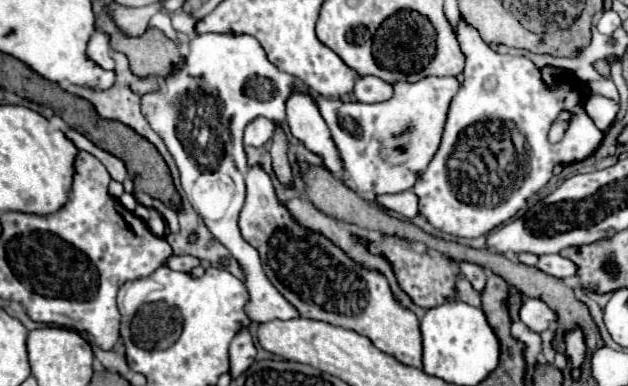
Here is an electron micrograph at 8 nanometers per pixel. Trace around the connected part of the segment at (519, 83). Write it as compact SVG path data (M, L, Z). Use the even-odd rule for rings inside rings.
M460 21L456 35L460 49L466 57L462 73L464 81L460 85L460 91L454 95L450 103L440 149L436 151L434 159L430 161L428 169L420 175L412 191L418 197L420 215L436 229L456 237L482 237L488 235L498 225L512 219L526 205L528 197L540 191L550 181L556 165L570 165L590 157L602 143L604 131L600 131L594 125L592 117L586 113L582 83L576 77L560 75L560 79L556 79L556 87L550 89L542 81L540 69L530 59L502 57L500 53L492 51L482 41L478 31L466 21ZM562 111L570 111L572 119L568 123L562 141L550 143L548 129ZM486 121L502 121L502 123L512 121L514 127L522 133L526 141L524 147L528 151L526 175L520 181L506 181L506 185L516 183L512 185L512 189L492 187L492 193L498 193L494 197L486 195L486 189L480 189L480 183L486 181L490 185L492 183L502 185L502 183L496 183L496 177L488 177L490 171L488 163L484 163L482 159L482 153L476 147L470 149L466 145L466 141L472 139L470 135L466 135L468 127L476 127L476 123ZM464 231L476 231L476 233L464 233Z

